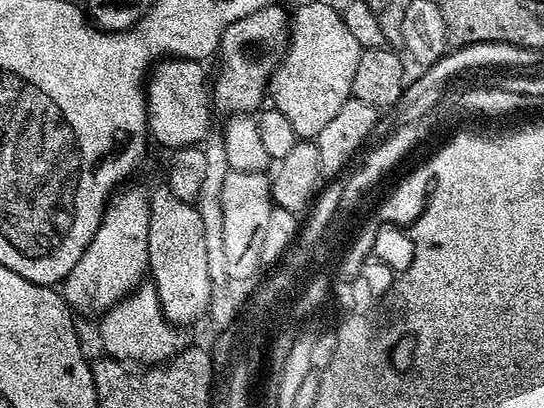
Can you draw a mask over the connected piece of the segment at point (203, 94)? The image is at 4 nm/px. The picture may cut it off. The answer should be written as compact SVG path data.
M171 57L169 60L162 60L153 67L152 73L149 75L148 81L145 85L146 87L146 119L150 125L149 137L154 138L162 146L167 146L170 152L175 152L186 146L198 146L199 144L205 143L207 141L208 135L211 133L210 130L210 114L212 115L212 90L208 85L208 78L206 82L206 70L201 61L192 58L176 58Z

